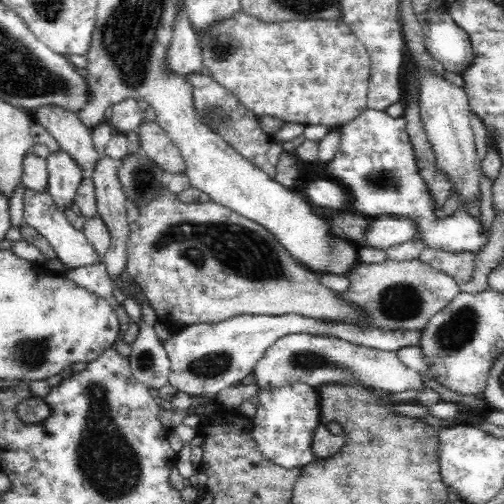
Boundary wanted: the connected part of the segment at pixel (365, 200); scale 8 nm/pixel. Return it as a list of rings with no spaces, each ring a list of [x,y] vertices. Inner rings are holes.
[[[366,108],[354,121],[341,127],[340,148],[336,156],[328,163],[326,170],[332,180],[336,180],[344,190],[350,192],[350,196],[356,200],[352,204],[354,212],[360,212],[371,218],[380,217],[382,214],[405,214],[407,218],[415,220],[417,233],[414,239],[421,238],[425,246],[430,249],[447,250],[450,253],[480,252],[480,248],[486,244],[488,236],[482,234],[482,224],[474,220],[464,210],[455,210],[450,215],[440,215],[434,210],[435,204],[431,198],[430,191],[424,179],[418,175],[416,161],[414,161],[414,150],[410,145],[409,134],[406,130],[406,122],[403,117],[392,118],[382,110]]]

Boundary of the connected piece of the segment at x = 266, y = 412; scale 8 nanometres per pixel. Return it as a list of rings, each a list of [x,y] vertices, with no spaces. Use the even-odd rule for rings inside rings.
[[[288,383],[269,391],[261,390],[257,393],[259,403],[256,406],[256,414],[251,419],[254,424],[251,426],[251,434],[260,452],[266,459],[286,469],[310,465],[316,460],[310,451],[310,440],[314,434],[314,428],[320,424],[320,405],[318,404],[318,393],[316,388],[306,383]]]

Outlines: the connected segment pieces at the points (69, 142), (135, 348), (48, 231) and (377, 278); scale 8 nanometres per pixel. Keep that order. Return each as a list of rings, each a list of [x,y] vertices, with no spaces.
[[[57,105],[36,107],[32,119],[38,122],[70,156],[82,167],[83,178],[90,179],[99,154],[92,145],[93,130],[88,129],[80,118]]]
[[[122,274],[113,284],[140,307],[140,319],[134,323],[138,337],[131,342],[131,352],[127,357],[130,370],[136,381],[149,388],[162,388],[169,383],[170,359],[156,334],[157,316],[147,302],[127,289],[126,280],[127,277]]]
[[[25,188],[23,195],[23,224],[34,227],[40,235],[46,237],[59,262],[69,266],[69,268],[75,269],[90,264],[98,264],[101,260],[83,231],[74,229],[68,223],[64,213],[56,207],[50,194],[36,193],[36,191]]]
[[[414,258],[414,260],[402,260],[402,262],[398,262],[397,260],[386,259],[382,263],[363,263],[361,262],[354,270],[350,271],[349,279],[351,282],[351,288],[347,292],[343,292],[343,298],[347,298],[350,302],[353,302],[353,305],[356,308],[359,308],[363,314],[367,314],[369,318],[371,318],[371,326],[377,326],[378,328],[382,328],[384,330],[414,330],[414,331],[423,331],[423,328],[427,325],[427,322],[438,312],[441,311],[445,306],[450,304],[450,301],[460,293],[458,288],[458,283],[452,278],[449,274],[444,272],[440,272],[436,270],[432,265],[426,264],[420,258]]]

